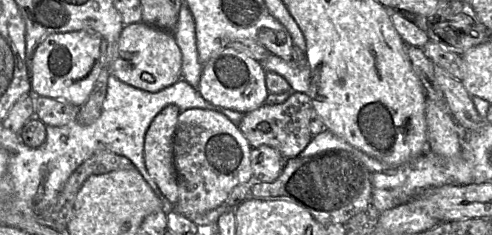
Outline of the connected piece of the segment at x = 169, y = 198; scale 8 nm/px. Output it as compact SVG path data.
M168 105L163 108L151 122L144 139L144 161L146 169L163 195L161 199L173 205L179 199L177 173L173 155L173 141L180 112L176 105Z

